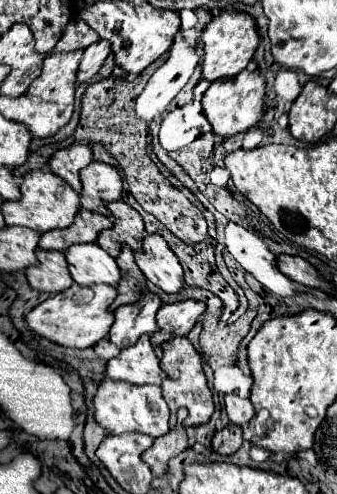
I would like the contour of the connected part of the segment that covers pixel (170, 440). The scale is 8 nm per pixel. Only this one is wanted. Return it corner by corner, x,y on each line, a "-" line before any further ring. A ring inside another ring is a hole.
169,430
167,434
155,438
153,446
143,452
143,460
151,466
153,476
163,476
167,472
167,462
169,458
177,456
187,448
187,434
183,430

